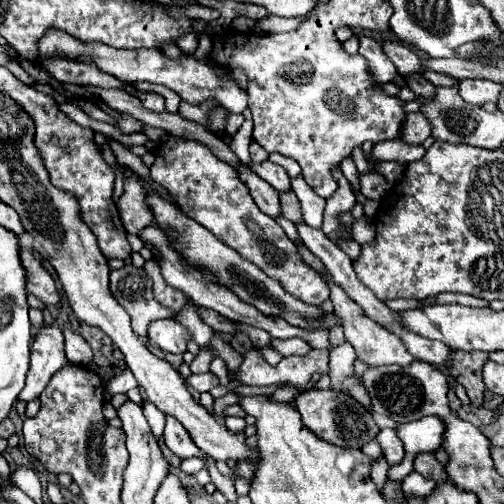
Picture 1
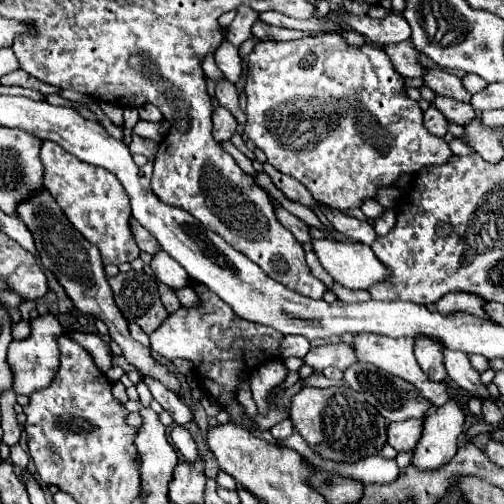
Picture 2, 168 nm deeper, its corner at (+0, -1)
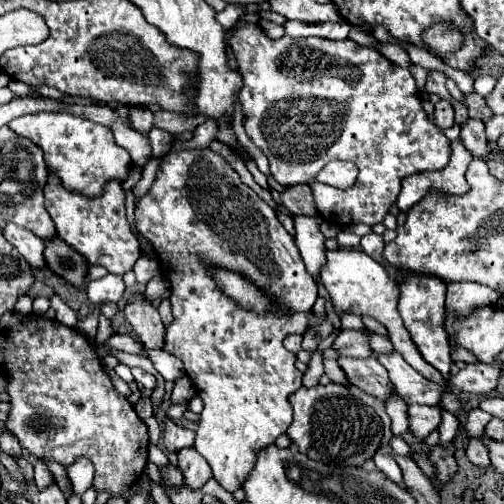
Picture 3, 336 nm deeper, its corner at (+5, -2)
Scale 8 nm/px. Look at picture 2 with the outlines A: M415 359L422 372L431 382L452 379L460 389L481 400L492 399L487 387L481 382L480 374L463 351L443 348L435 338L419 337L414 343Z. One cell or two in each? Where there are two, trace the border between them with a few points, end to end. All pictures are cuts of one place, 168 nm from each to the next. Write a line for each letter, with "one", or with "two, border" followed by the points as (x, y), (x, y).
A: two, border (443, 348), (442, 361), (448, 376)

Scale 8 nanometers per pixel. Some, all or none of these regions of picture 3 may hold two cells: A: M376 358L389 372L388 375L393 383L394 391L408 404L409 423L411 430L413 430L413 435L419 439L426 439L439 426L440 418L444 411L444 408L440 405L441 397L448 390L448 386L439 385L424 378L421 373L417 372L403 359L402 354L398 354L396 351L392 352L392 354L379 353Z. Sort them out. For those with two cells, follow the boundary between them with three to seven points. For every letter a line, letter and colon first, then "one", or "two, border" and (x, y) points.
A: two, border (408, 405), (413, 403), (439, 405)

